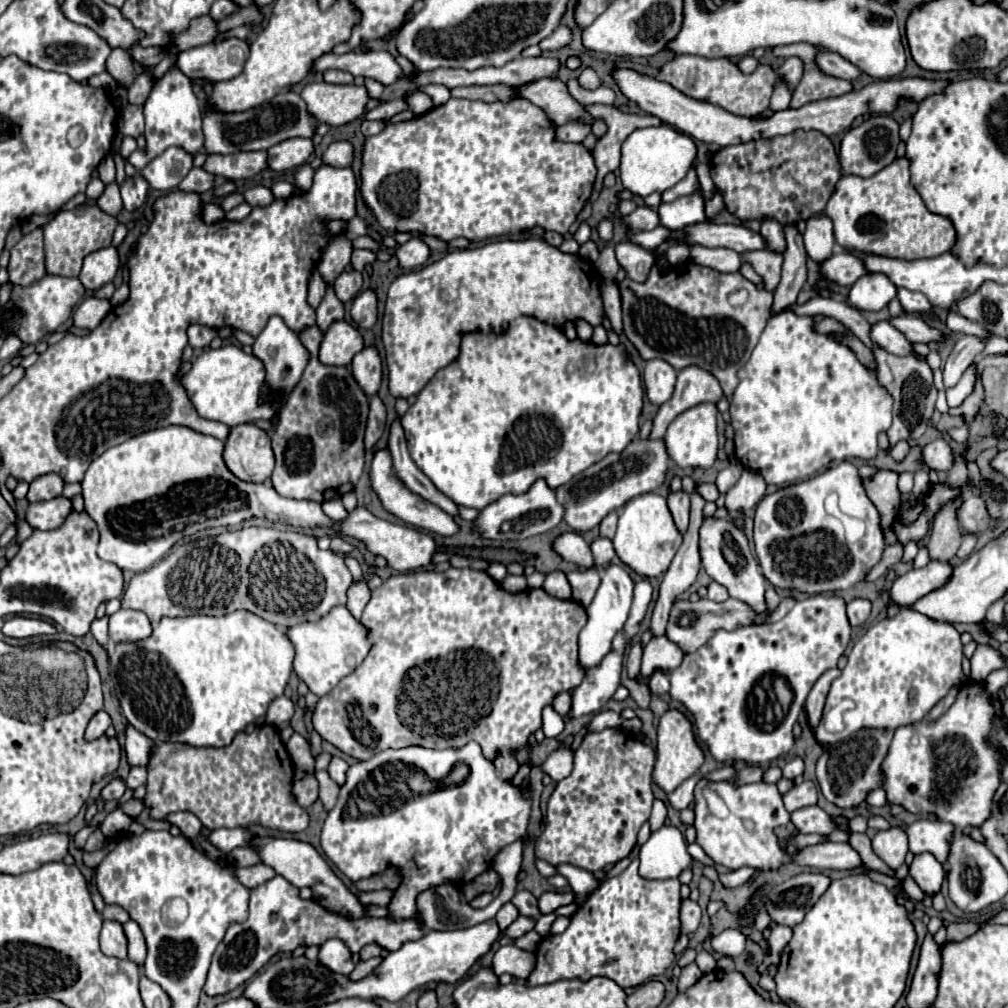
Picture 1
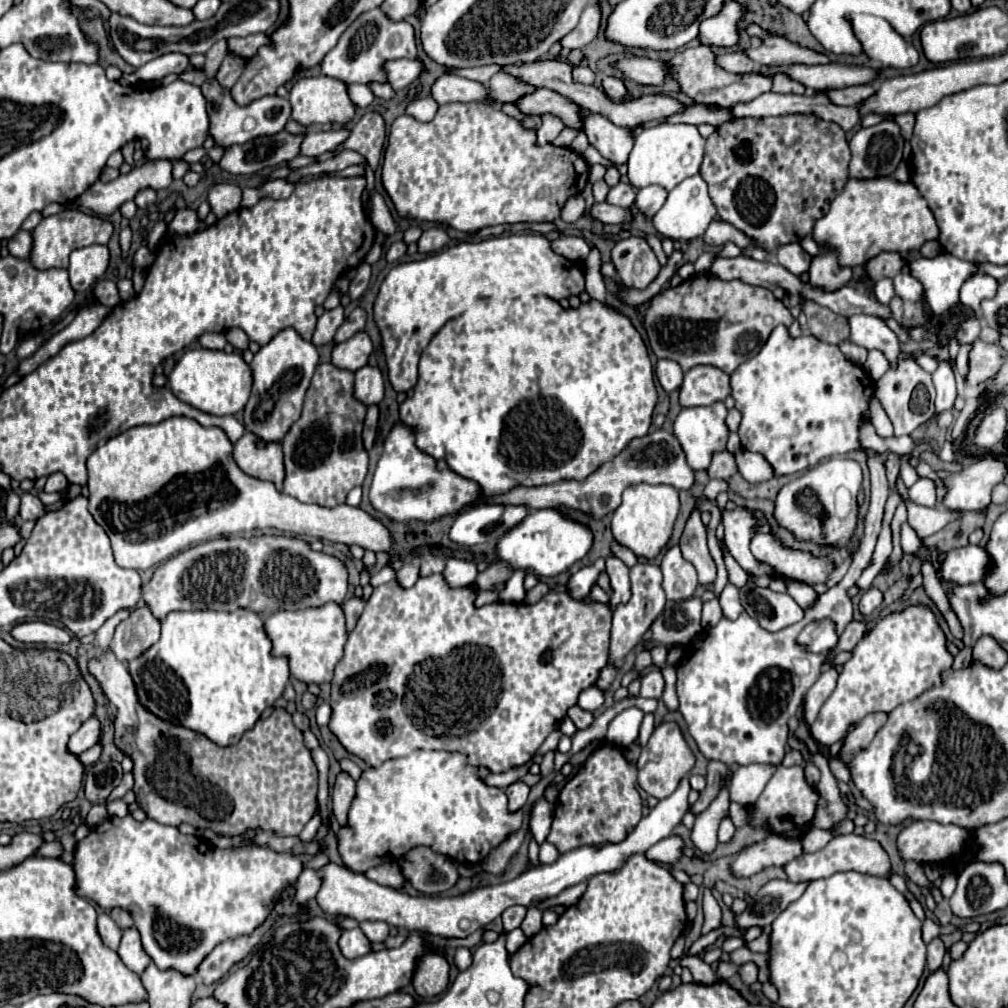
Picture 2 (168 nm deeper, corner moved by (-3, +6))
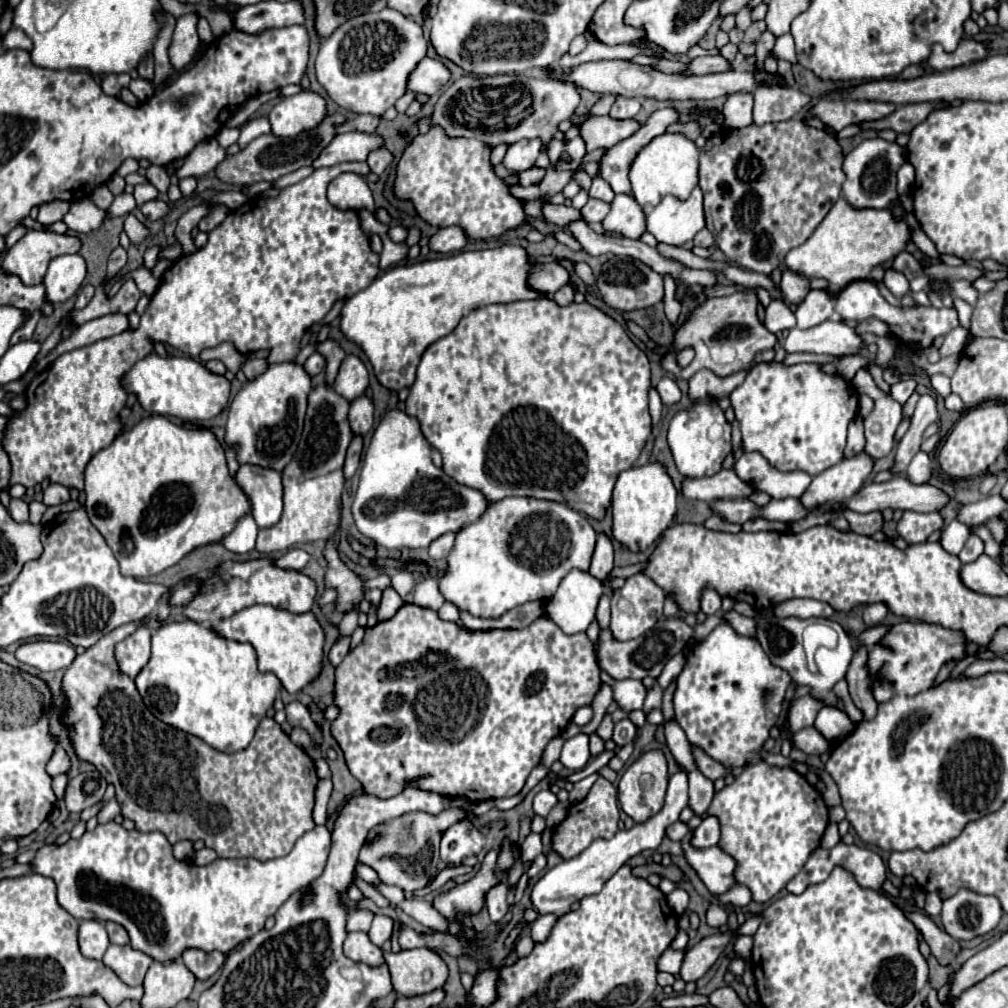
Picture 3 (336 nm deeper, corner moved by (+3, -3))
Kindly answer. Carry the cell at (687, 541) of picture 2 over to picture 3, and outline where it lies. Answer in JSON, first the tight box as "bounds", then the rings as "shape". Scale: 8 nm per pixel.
{"bounds":[700,587,722,615],"shape":[[[706,587],[702,593],[700,593],[700,609],[706,613],[706,615],[714,615],[720,611],[720,601],[722,597],[718,595],[718,591],[714,591],[712,587]]]}

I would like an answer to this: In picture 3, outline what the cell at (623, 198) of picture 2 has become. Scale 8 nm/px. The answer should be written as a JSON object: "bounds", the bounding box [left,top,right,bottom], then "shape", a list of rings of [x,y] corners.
{"bounds":[582,199,610,223],"shape":[[[590,199],[584,207],[582,207],[582,215],[584,215],[584,221],[586,223],[592,223],[592,221],[602,221],[610,211],[610,203],[606,201],[600,201],[600,199]]]}

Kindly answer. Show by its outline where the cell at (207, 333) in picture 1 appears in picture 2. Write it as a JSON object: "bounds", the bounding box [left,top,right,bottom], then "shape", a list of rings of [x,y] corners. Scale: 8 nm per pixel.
{"bounds":[200,332,224,350],"shape":[[[206,332],[200,336],[200,344],[204,348],[210,348],[210,350],[224,350],[224,334],[216,334],[216,332]]]}

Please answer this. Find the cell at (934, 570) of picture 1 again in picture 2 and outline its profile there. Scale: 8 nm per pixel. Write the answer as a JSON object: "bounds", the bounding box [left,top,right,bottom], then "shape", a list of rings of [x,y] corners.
{"bounds":[940,546,992,584],"shape":[[[966,546],[958,550],[950,550],[946,562],[942,564],[940,576],[946,582],[958,582],[958,584],[970,584],[980,582],[986,578],[986,572],[990,572],[992,560],[984,546]]]}

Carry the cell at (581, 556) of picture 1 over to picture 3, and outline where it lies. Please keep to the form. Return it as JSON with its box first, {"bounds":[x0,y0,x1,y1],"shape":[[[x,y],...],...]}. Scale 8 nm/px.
{"bounds":[596,595,610,629],"shape":[[[602,595],[600,597],[596,619],[600,623],[600,629],[606,629],[608,627],[608,623],[610,623],[610,597],[608,595]]]}

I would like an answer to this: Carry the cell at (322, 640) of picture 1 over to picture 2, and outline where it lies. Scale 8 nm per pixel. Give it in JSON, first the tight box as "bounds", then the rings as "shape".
{"bounds":[262,604,346,684],"shape":[[[324,604],[322,608],[304,608],[298,612],[278,610],[262,620],[262,630],[270,636],[272,656],[282,656],[288,660],[290,674],[300,682],[324,684],[332,680],[334,666],[342,658],[346,644],[346,624],[344,612],[338,604]]]}

